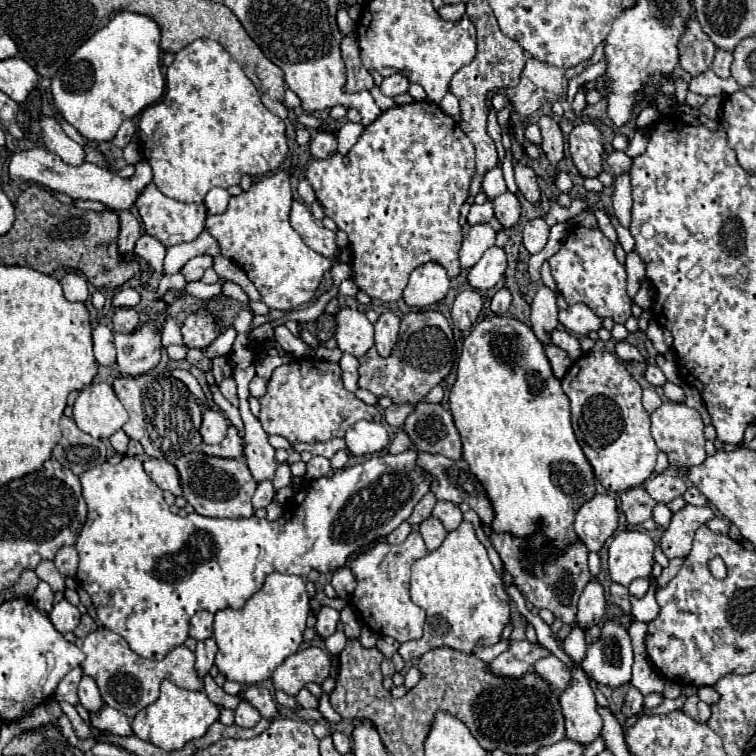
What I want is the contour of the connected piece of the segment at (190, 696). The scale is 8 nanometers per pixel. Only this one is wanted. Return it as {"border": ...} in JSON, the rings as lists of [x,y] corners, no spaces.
{"border":[[[171,680],[161,682],[161,696],[143,708],[133,718],[133,732],[145,742],[151,742],[163,750],[181,750],[185,742],[193,738],[201,738],[207,728],[219,720],[219,708],[207,698],[205,692],[191,692],[185,688],[179,688]]]}

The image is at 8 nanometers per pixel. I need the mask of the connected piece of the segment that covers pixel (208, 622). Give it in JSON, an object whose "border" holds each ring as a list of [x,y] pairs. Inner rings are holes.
{"border":[[[205,610],[197,612],[189,624],[189,636],[195,640],[211,638],[213,636],[213,614],[205,612]]]}

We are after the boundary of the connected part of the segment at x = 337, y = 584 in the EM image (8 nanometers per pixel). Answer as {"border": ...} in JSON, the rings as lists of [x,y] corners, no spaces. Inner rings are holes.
{"border":[[[341,566],[341,568],[337,568],[333,572],[331,584],[333,584],[337,596],[347,600],[353,594],[353,590],[355,590],[355,576],[353,576],[353,572],[347,566]]]}

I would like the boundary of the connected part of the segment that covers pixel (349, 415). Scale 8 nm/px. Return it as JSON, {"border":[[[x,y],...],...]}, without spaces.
{"border":[[[319,358],[291,360],[273,370],[265,396],[259,398],[259,422],[267,434],[279,434],[289,442],[325,442],[329,438],[343,438],[347,428],[359,420],[381,422],[377,406],[367,406],[341,384],[341,368],[335,362]]]}

